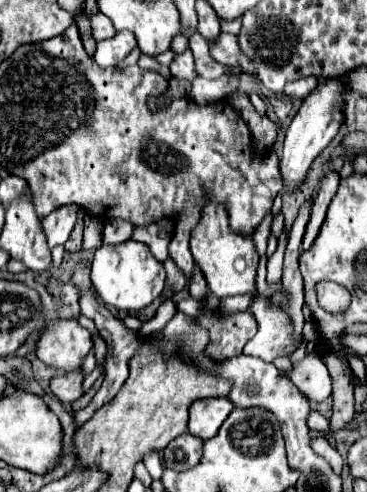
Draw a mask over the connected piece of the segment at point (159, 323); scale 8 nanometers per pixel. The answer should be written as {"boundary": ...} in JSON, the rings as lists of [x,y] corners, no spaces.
{"boundary":[[[171,298],[164,301],[157,310],[150,324],[143,323],[139,329],[140,337],[147,337],[150,333],[163,329],[168,321],[176,314],[176,307]]]}

